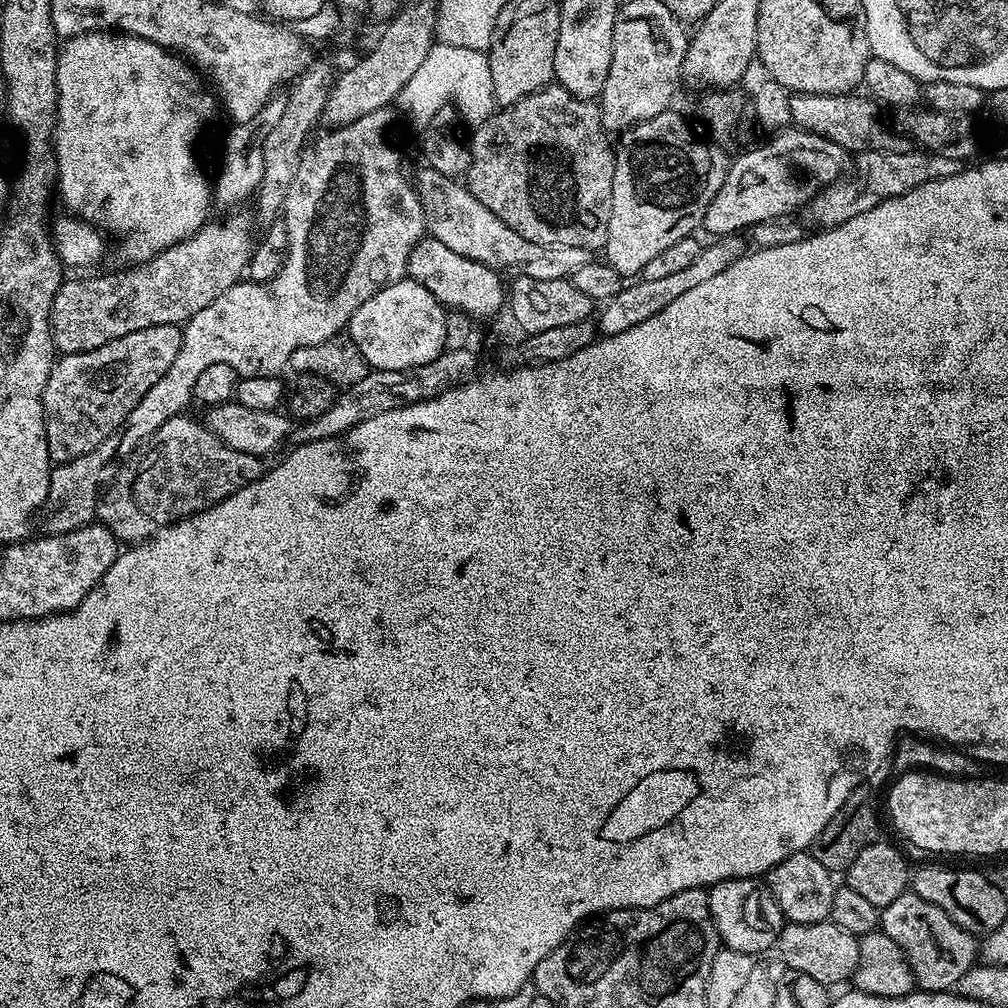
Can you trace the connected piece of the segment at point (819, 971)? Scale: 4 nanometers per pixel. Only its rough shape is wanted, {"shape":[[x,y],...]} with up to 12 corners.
{"shape":[[785,923],[778,953],[825,986],[851,981],[860,941],[834,923]]}

